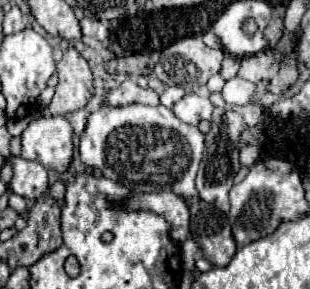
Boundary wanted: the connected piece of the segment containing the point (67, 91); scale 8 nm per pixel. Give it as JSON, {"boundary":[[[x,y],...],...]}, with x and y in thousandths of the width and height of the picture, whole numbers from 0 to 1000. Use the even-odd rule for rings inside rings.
{"boundary":[[[239,159],[213,166],[200,208],[181,221],[181,249],[187,249],[194,284],[181,298],[181,325],[174,325],[168,353],[161,353],[168,401],[206,401],[206,394],[226,394],[226,388],[245,388],[245,381],[271,374],[277,353],[297,332],[297,249],[290,249],[284,215],[258,194],[258,180]]]}

